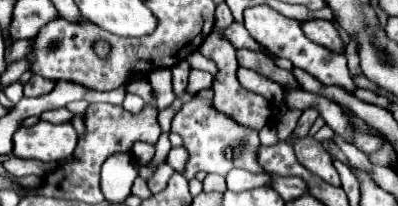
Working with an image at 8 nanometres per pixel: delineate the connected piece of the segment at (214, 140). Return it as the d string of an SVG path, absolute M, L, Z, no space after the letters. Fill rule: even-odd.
M212 88L200 90L192 102L186 102L180 112L172 118L172 132L180 134L184 140L184 148L190 158L186 164L186 180L192 180L196 172L212 172L226 176L232 168L244 168L254 174L262 174L264 168L256 162L256 150L260 148L258 130L248 126L240 126L234 118L228 118L224 112L218 112L212 106Z

